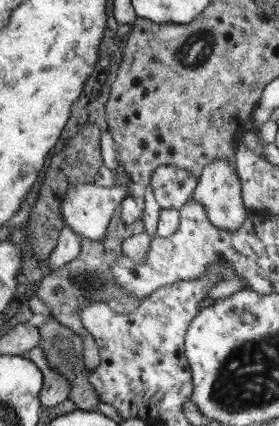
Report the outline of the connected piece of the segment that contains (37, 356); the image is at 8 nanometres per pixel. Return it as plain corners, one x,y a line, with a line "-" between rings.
34,348
26,354
22,354
24,358
32,360
36,364
36,368
42,372
42,390
40,390
40,404
46,406
46,408
52,408
52,406
58,406
60,402
68,400
68,394
70,394
70,388
72,388
72,382
62,376
54,366
50,366
46,354
42,352
42,348

